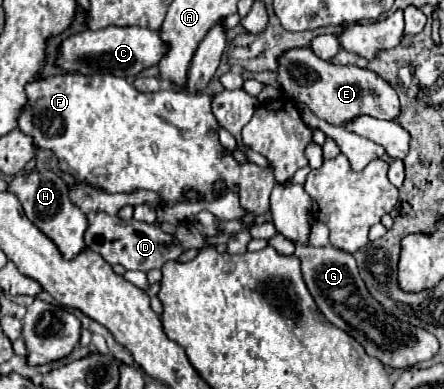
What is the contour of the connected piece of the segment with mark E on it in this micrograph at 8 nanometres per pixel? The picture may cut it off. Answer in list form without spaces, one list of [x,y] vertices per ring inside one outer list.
[[[309,48],[289,50],[279,60],[279,82],[293,102],[307,104],[317,118],[333,126],[345,126],[357,116],[397,120],[401,114],[397,92],[381,76],[359,66],[333,66],[331,62],[317,58]]]

